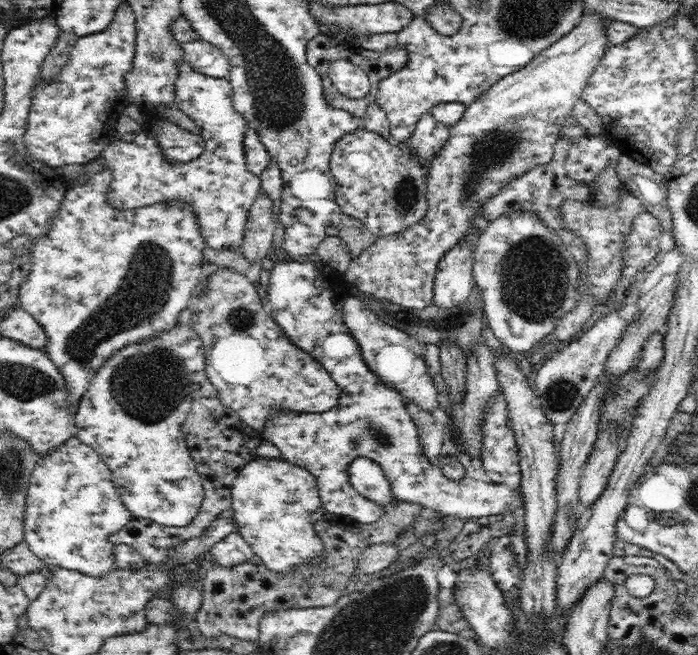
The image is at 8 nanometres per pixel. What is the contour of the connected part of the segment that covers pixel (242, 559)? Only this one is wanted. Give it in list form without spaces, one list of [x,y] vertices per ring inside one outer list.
[[[238,531],[226,536],[217,544],[214,544],[214,547],[209,553],[214,557],[215,564],[220,564],[225,568],[232,568],[233,566],[238,566],[238,564],[245,564],[254,556],[254,552]]]

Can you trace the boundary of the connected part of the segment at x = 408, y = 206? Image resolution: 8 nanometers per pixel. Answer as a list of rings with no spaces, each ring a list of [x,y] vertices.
[[[362,128],[334,144],[329,169],[335,178],[335,201],[343,214],[362,221],[377,237],[414,227],[427,212],[426,172],[401,145]]]

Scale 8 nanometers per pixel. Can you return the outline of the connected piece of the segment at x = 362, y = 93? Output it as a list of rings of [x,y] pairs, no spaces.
[[[334,60],[329,66],[328,75],[334,87],[348,98],[364,98],[371,90],[366,71],[348,60]]]

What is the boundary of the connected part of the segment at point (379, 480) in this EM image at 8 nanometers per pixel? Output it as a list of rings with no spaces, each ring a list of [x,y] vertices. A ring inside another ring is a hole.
[[[366,457],[354,459],[348,467],[348,474],[351,485],[384,512],[387,504],[396,499],[383,468],[374,460]]]

